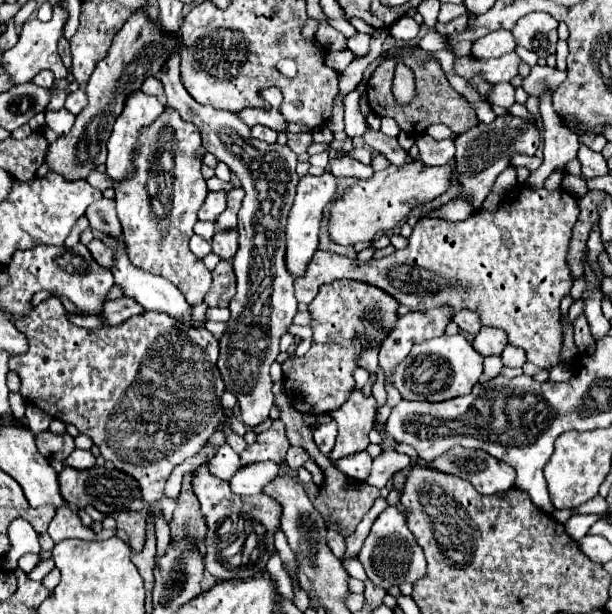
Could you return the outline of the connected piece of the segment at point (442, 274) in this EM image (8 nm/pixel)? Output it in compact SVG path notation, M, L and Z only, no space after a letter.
M516 184L516 188L512 192L508 192L510 198L502 198L500 206L496 212L484 212L484 210L478 210L474 212L472 216L468 216L466 220L460 220L460 222L446 222L442 218L422 218L414 224L414 230L408 238L408 246L404 250L396 250L392 252L390 256L382 258L382 260L368 260L368 262L358 262L358 260L352 260L352 258L346 258L346 256L338 256L338 254L330 254L330 252L316 252L314 254L314 260L310 264L310 270L306 270L306 276L302 276L302 280L296 280L296 298L298 302L302 304L310 304L318 292L318 288L322 284L328 284L328 282L334 282L334 280L342 280L342 278L348 278L348 280L358 280L358 282L366 282L366 284L372 284L376 288L382 288L384 292L388 292L392 298L398 300L398 304L406 304L410 310L420 310L420 312L426 312L426 310L432 310L432 308L440 308L440 306L450 306L456 312L460 310L472 310L480 316L480 324L482 326L492 326L492 328L502 328L508 336L508 344L512 346L518 346L526 352L528 356L528 362L536 364L538 368L550 368L550 366L556 366L560 364L560 346L562 346L562 326L560 326L560 302L564 296L568 296L570 288L572 288L572 278L570 278L570 270L568 270L568 264L566 264L566 252L568 252L568 242L570 242L570 232L572 232L572 226L574 222L578 220L578 204L576 204L576 198L568 192L560 192L560 190L554 190L554 192L548 192L544 188L530 188L526 184Z

